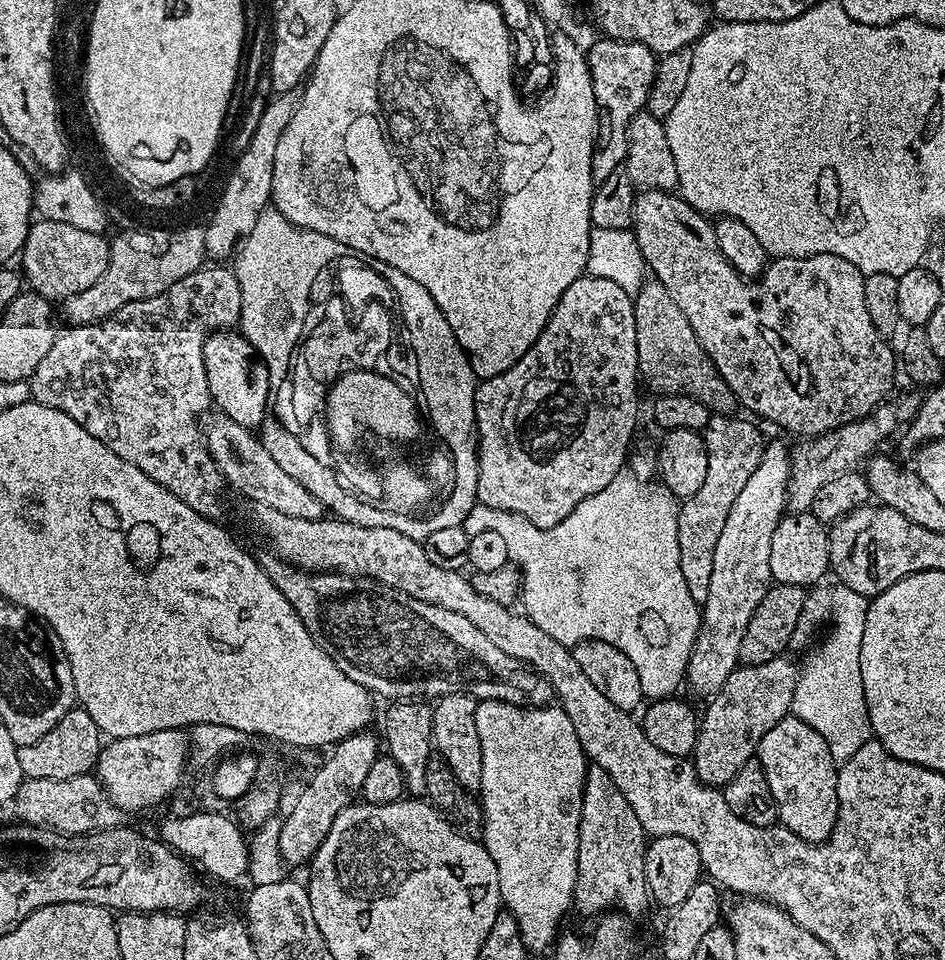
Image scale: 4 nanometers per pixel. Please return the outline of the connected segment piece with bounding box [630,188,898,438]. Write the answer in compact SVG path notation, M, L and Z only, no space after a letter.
M645 188L636 193L630 232L638 242L638 250L642 254L647 271L666 288L670 297L674 298L675 305L682 310L683 314L686 314L686 319L690 322L694 334L697 335L698 342L713 360L718 374L736 395L737 405L741 409L749 408L753 412L753 414L751 413L753 417L761 416L762 419L769 420L770 423L777 424L778 427L785 428L788 432L797 432L797 437L815 438L824 435L825 432L833 432L844 424L853 424L856 420L861 420L863 416L869 416L879 404L885 403L886 397L889 395L887 392L892 388L892 379L895 378L896 372L898 376L898 356L895 351L892 353L892 348L888 345L891 343L880 335L874 322L870 322L870 314L866 310L865 275L858 270L858 266L854 266L854 262L846 262L846 258L838 258L838 254L778 256L769 259L768 265L759 276L745 278L736 273L734 266L730 266L730 262L726 262L726 254L722 254L722 250L718 250L718 238L714 234L712 225L713 221L709 217L694 210L679 194L673 194L663 188L658 190Z

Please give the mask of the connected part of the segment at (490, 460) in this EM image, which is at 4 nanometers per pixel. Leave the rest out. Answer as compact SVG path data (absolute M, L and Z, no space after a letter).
M587 274L580 276L574 282L570 282L570 286L566 286L566 290L558 298L558 302L546 322L546 326L530 346L530 350L526 350L526 354L522 354L522 358L518 362L514 362L514 366L510 366L510 370L477 383L476 397L474 398L474 418L476 419L474 435L480 458L478 462L478 490L476 491L476 499L479 503L493 507L495 510L513 511L514 514L528 516L530 522L536 527L552 527L569 516L574 510L574 506L578 506L578 502L590 498L590 494L598 494L598 490L610 486L610 482L622 471L625 467L624 459L628 456L628 447L632 444L632 435L636 432L636 415L640 412L640 396L636 393L639 368L632 303L633 297L628 296L626 290L622 290L622 286L618 286L606 278Z

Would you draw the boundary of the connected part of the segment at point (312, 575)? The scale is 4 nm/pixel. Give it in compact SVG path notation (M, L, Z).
M268 554L266 558L263 557L262 567L274 582L274 586L282 592L286 602L290 602L290 606L296 611L298 618L306 626L306 630L316 639L316 644L322 646L324 653L336 663L338 670L342 670L342 674L346 674L346 678L354 678L354 682L358 682L361 686L367 688L369 693L375 694L377 697L379 697L378 695L385 696L388 702L412 702L417 698L435 702L442 696L462 692L466 696L476 697L477 701L501 700L507 704L517 704L519 708L542 708L553 703L554 693L552 687L550 682L546 682L546 678L542 673L535 672L529 664L523 664L521 660L510 658L510 654L502 654L502 650L498 650L498 646L494 646L494 642L490 642L490 638L486 638L486 634L482 634L482 630L478 630L474 626L474 622L462 618L462 614L458 614L454 610L442 610L442 606L434 606L421 600L415 600L410 598L410 594L402 594L390 586L380 584L377 580L365 580L362 576L343 576L340 572L305 572L298 570L294 565L286 563L285 560L279 560L274 554Z

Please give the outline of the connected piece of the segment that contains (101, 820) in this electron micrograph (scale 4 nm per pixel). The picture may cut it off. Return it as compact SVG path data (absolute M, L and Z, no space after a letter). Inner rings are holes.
M92 774L78 778L25 778L10 804L16 807L17 821L34 828L49 828L64 836L88 836L91 832L104 832L122 824L120 808L110 802L106 790Z

